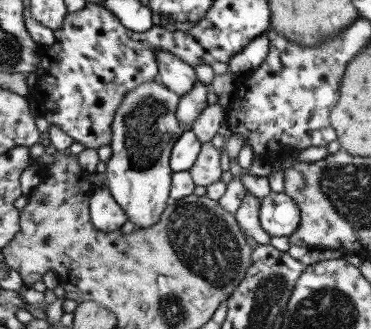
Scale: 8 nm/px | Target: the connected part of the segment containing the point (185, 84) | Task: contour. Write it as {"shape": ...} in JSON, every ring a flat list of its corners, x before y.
{"shape":[[164,49,158,51,158,64,160,64,160,81,181,99,193,91,194,83,198,83,196,69,170,51]]}

